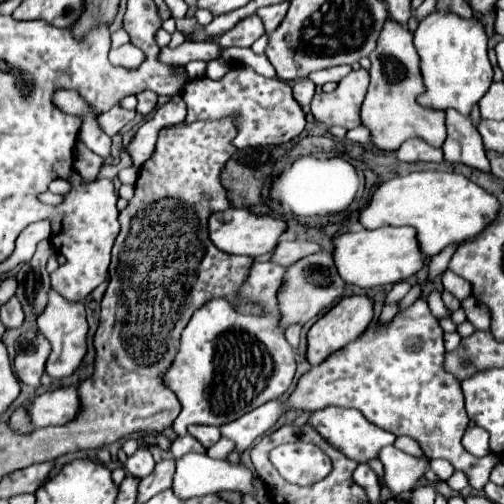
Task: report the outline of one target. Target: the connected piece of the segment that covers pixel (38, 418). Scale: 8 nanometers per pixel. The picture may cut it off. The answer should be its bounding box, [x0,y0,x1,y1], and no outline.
[32,385,82,427]

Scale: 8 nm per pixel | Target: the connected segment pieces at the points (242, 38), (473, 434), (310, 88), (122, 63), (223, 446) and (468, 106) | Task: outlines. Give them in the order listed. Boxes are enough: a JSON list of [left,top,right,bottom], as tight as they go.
[[208,15,264,47],[462,427,490,457],[292,79,316,109],[110,43,146,69],[208,437,234,459],[414,11,492,117]]

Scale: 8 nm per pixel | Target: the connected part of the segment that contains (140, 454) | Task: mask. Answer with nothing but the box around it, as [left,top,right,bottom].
[126,445,154,479]

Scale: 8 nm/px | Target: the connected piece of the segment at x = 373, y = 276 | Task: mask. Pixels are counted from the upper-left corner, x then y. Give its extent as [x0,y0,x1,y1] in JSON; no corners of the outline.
[332,227,424,287]

